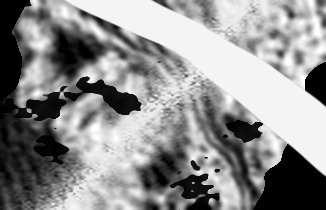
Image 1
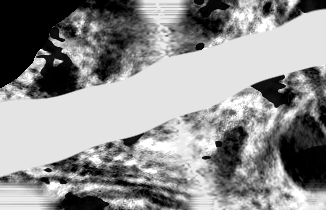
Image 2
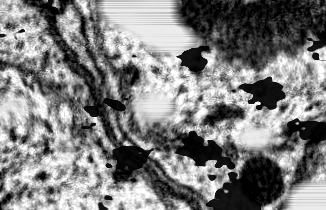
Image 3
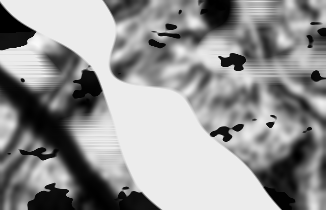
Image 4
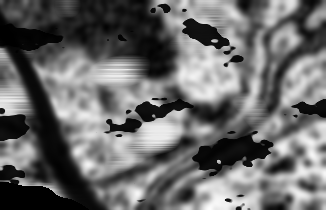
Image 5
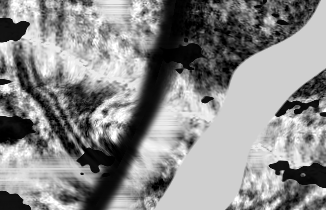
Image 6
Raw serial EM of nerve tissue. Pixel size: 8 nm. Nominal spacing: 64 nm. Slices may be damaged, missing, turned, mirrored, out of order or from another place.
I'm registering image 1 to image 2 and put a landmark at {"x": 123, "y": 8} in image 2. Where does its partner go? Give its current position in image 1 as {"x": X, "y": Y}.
{"x": 19, "y": 136}

